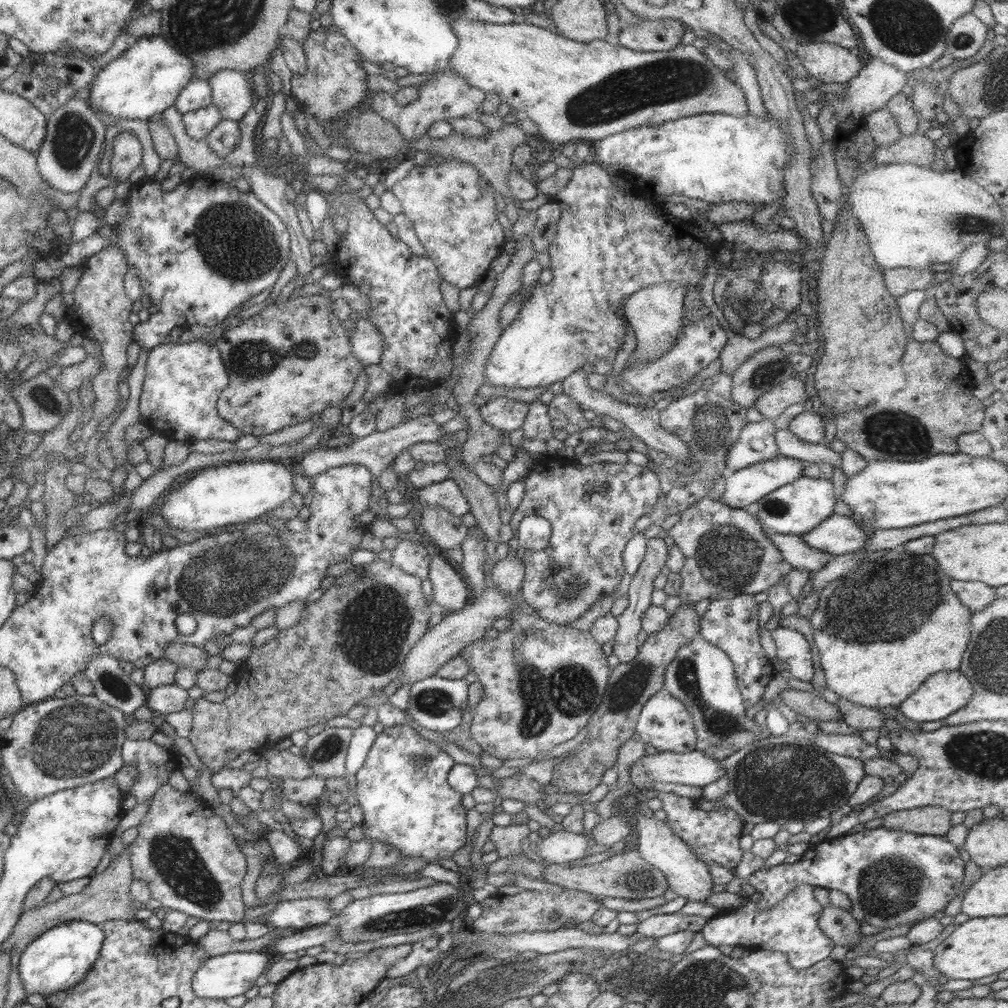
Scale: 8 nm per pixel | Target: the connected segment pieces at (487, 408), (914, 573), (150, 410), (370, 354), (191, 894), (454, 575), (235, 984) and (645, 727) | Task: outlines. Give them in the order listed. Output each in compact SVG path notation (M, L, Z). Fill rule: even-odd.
M508 397L491 398L479 407L479 416L483 422L500 432L511 432L522 428L528 412L527 402L518 402Z
M898 546L886 550L879 558L873 561L863 561L859 563L852 571L829 581L819 593L818 605L810 618L810 628L813 640L819 652L820 666L824 672L826 688L832 690L845 700L864 706L867 708L878 708L885 706L897 707L901 701L904 701L929 675L939 671L952 671L959 668L962 661L968 640L970 639L971 623L969 616L971 610L959 602L957 595L951 590L949 583L951 579L943 572L943 569L937 564L937 561L930 554L909 554L903 546ZM897 600L901 600L905 610L897 610Z
M194 339L189 343L177 344L176 342L161 343L150 349L145 361L144 382L138 400L138 410L146 425L152 433L157 433L168 440L192 443L193 440L203 438L217 438L234 443L241 438L241 433L229 423L225 423L217 410L216 402L220 393L228 384L227 372L220 357L216 344Z
M363 316L354 323L355 329L349 330L352 353L364 366L376 365L383 350L381 333L369 319Z
M169 783L162 784L150 798L150 805L143 818L136 826L137 836L129 844L129 862L133 880L147 884L151 899L154 899L165 910L177 910L197 920L243 923L245 906L241 899L241 882L245 876L245 856L234 843L234 835L226 822L217 816L211 804L191 790L181 791L171 788Z
M433 550L431 555L428 579L432 585L435 607L442 607L444 610L459 610L469 601L470 590L467 583L448 563L441 551Z
M263 951L226 952L209 957L195 972L191 980L191 990L197 998L223 1001L243 995L255 985L259 974L263 974L270 965L270 953Z
M663 688L654 692L641 707L634 732L638 734L640 742L661 752L686 753L694 749L696 741L687 709Z

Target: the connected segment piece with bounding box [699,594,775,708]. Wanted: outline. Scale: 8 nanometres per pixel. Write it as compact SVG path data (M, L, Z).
M738 594L730 599L718 598L710 600L700 617L699 634L709 644L721 650L733 663L737 686L744 698L746 708L759 702L763 688L775 674L770 659L759 645L758 605L753 600L753 595L748 594Z

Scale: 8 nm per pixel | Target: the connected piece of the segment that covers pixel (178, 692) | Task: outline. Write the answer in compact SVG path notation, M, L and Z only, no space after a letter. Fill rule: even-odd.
M176 681L173 684L156 686L150 689L147 707L161 715L179 712L189 706L190 699L187 691Z

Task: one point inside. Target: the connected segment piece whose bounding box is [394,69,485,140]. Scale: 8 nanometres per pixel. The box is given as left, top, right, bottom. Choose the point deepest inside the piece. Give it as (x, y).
(447, 95)

